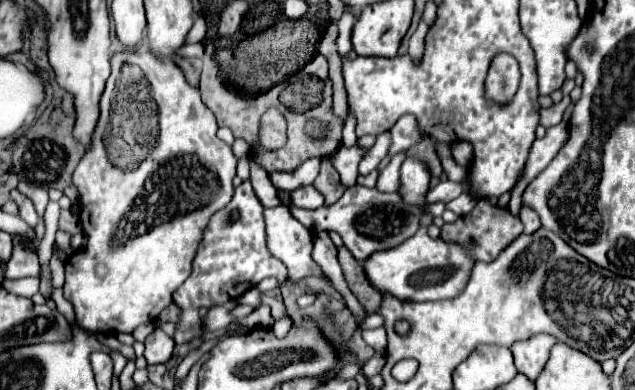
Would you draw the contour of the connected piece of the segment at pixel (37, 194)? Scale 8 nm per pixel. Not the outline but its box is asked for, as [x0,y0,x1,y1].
[17,181,49,217]

